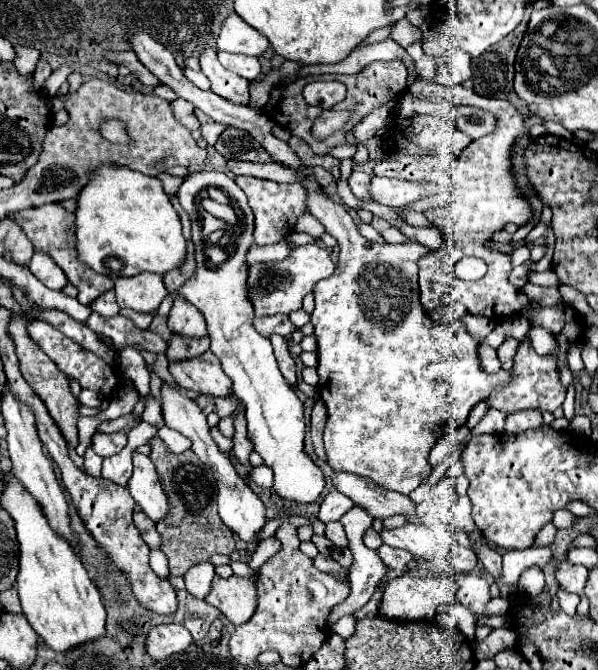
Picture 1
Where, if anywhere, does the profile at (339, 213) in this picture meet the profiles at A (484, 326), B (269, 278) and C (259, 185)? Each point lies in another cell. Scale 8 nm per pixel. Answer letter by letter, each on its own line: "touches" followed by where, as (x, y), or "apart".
A: touches (468, 331)
B: touches (323, 278)
C: touches (305, 196)

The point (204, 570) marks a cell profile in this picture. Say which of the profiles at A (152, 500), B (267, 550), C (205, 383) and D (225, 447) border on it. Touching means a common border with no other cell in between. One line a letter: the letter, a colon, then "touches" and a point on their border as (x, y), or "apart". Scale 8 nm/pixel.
A: apart
B: apart
C: apart
D: apart

